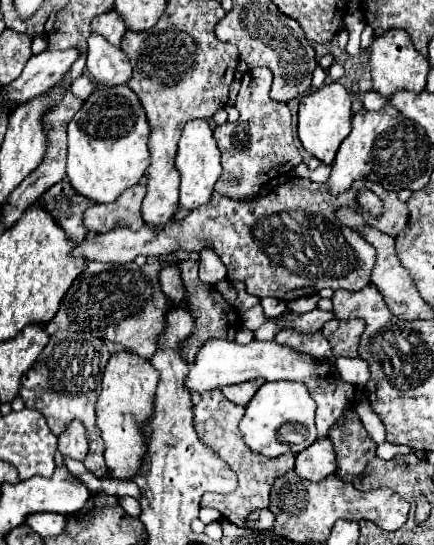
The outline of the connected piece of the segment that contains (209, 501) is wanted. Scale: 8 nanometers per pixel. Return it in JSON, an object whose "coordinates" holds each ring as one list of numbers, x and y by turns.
{"coordinates":[[221,389,205,391,201,401,195,405,195,431,209,449,213,449,237,475,239,487,233,493,205,493,201,499,201,507,213,507,223,513,223,517,237,527,245,527,247,515,255,509,269,507,269,491,277,477,285,475,289,469,295,467,295,455,279,455,277,459,265,459,263,455,257,455,245,447,245,441,241,439,241,431,237,431,239,421,245,415,245,407,231,403,225,399]]}

